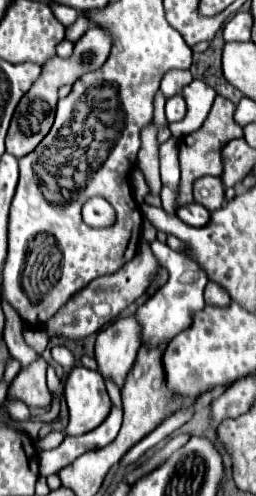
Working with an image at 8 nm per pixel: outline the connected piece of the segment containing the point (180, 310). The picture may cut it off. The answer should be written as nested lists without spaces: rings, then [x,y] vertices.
[[[159,240],[151,244],[151,252],[155,252],[159,264],[169,270],[169,279],[145,304],[137,308],[135,316],[143,326],[143,344],[157,346],[161,342],[169,342],[173,336],[191,326],[193,316],[205,308],[203,288],[207,284],[207,276],[195,262],[191,262],[191,258],[185,258],[183,254],[171,250],[167,244],[161,244]]]

